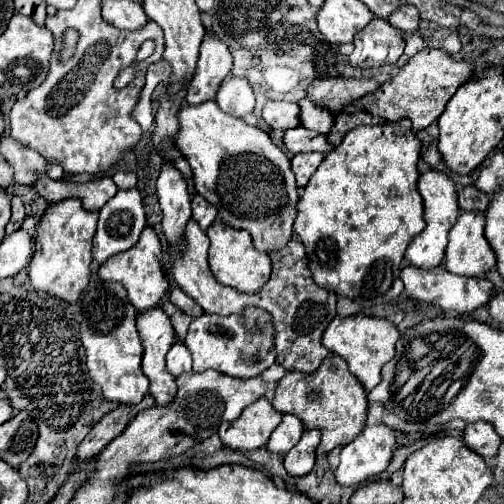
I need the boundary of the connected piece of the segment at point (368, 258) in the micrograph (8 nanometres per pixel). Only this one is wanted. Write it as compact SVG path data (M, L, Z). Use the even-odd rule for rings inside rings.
M399 120L399 122L385 122L381 126L357 126L357 128L349 130L343 136L343 142L325 156L325 160L319 164L317 172L311 176L311 180L303 188L303 194L301 194L299 202L297 202L297 218L295 218L295 224L293 224L293 230L297 232L297 236L301 238L303 246L305 246L309 268L311 268L313 280L317 284L321 284L327 290L333 290L333 292L337 292L341 296L347 296L347 298L359 302L363 308L371 308L371 306L377 306L377 304L389 304L389 302L397 300L403 294L403 282L399 278L401 260L403 260L403 254L405 254L411 238L417 236L425 228L423 200L421 200L421 196L417 192L419 150L421 150L421 142L415 136L415 132L411 130L411 120Z

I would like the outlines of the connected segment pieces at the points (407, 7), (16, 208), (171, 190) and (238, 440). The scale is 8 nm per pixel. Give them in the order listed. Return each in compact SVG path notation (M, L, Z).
M401 4L389 18L387 18L395 28L411 34L415 32L415 28L419 26L419 18L417 18L417 8L411 4Z
M13 196L11 198L11 210L13 210L13 216L7 224L7 234L11 232L17 232L23 224L23 218L25 218L25 206L23 206L23 200L19 196Z
M163 162L157 176L157 196L163 210L163 234L169 242L183 240L183 228L191 218L191 196L187 192L187 178L171 164Z
M259 398L245 406L233 422L223 422L217 430L223 446L231 450L255 450L267 444L271 432L279 426L281 414L267 398Z

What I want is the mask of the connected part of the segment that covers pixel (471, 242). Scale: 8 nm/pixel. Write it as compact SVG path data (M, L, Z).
M461 212L459 220L455 222L455 226L449 232L449 244L445 250L445 268L453 274L461 274L461 276L483 276L485 272L489 272L495 262L497 256L491 248L491 244L487 242L485 234L485 214L483 212Z

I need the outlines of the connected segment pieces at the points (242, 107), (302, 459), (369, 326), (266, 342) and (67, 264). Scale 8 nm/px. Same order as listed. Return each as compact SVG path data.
M227 76L217 92L217 104L223 112L241 118L243 114L251 112L253 104L253 90L247 78L241 76Z
M317 428L305 430L301 440L285 454L285 470L291 476L305 476L313 470L315 464L315 448L319 446L321 434Z
M361 314L347 318L335 316L327 326L327 330L323 332L323 346L329 352L339 354L343 356L343 360L347 360L349 372L363 384L365 392L371 392L379 384L383 364L387 364L387 360L395 356L397 340L399 340L399 330L395 328L395 324L383 318L369 318Z
M245 308L243 314L231 316L203 314L191 322L185 344L191 350L195 372L213 368L233 378L259 376L277 358L275 326L271 324L271 314L263 312L261 308Z
M65 198L57 204L51 204L37 230L35 238L35 256L27 266L31 286L43 290L65 302L77 302L91 278L91 240L97 228L97 212L87 212L77 198Z

